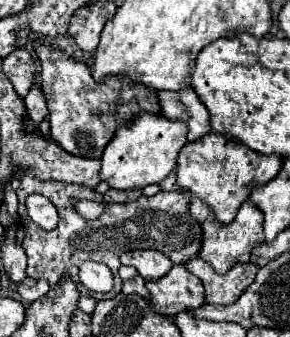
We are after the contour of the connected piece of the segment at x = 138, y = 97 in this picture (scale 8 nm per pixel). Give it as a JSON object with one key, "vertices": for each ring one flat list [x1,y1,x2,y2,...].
{"vertices":[[36,43,34,51,38,53,42,65,42,93,48,105,50,137,72,155,100,159,104,147,110,143,118,127,132,123,140,111,160,113,156,93,142,83,122,75,106,77,98,83,94,81,88,65,76,61,62,49]]}

